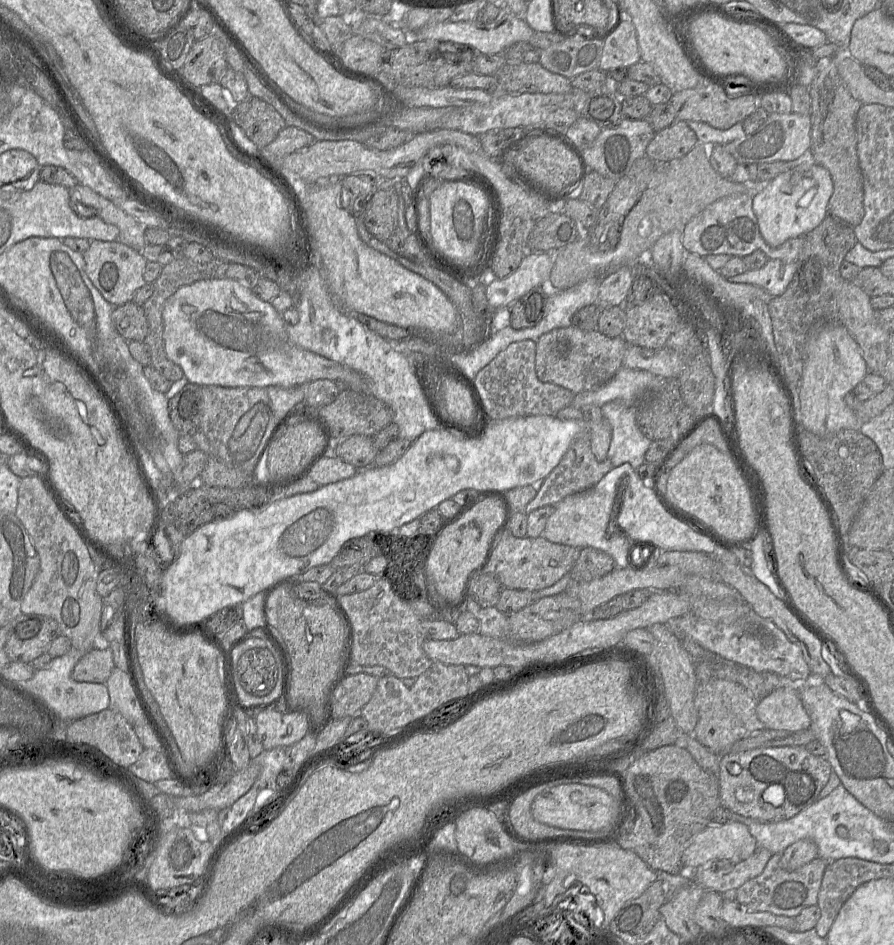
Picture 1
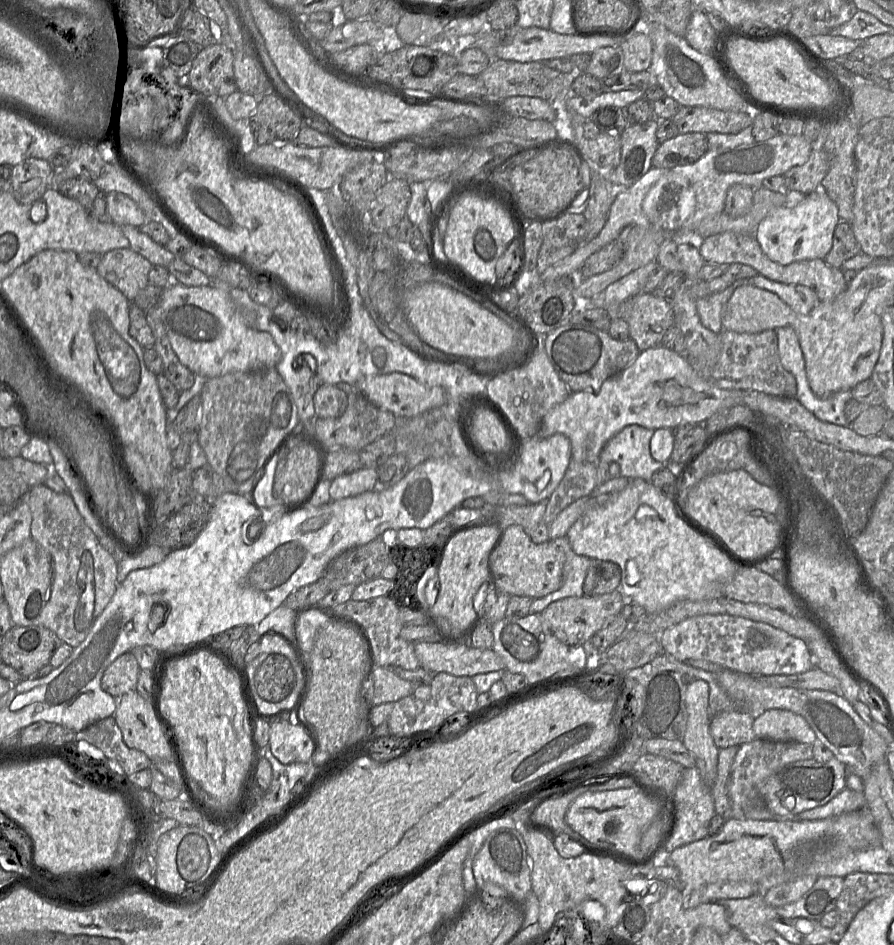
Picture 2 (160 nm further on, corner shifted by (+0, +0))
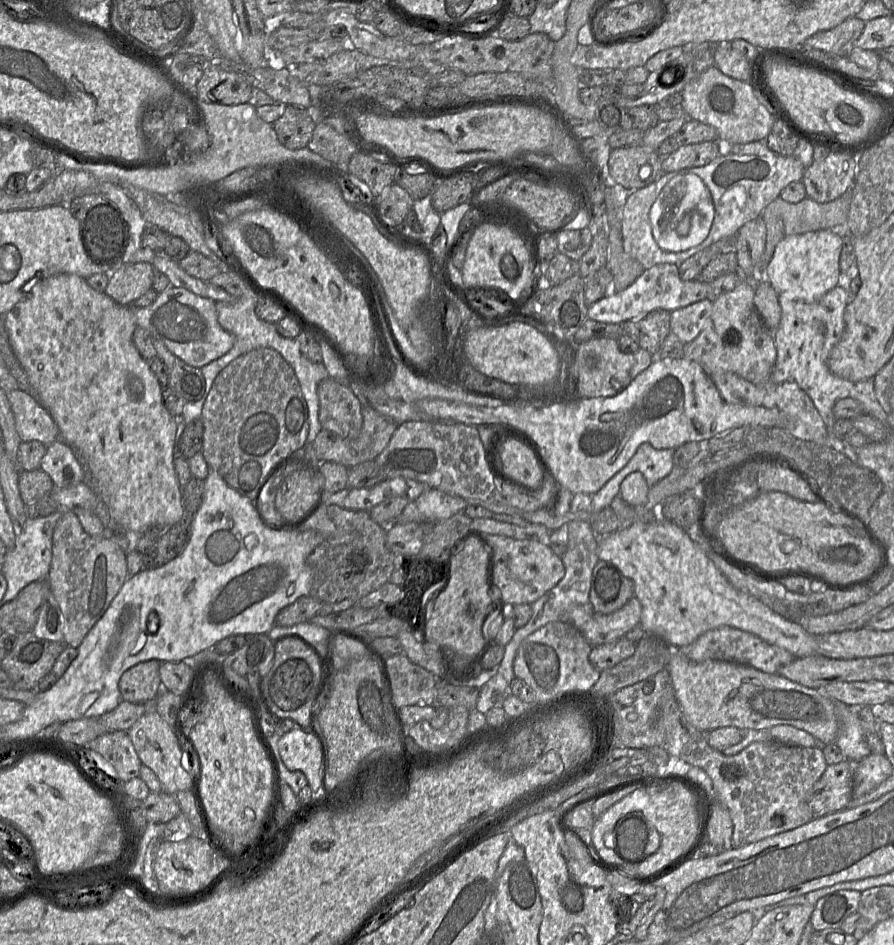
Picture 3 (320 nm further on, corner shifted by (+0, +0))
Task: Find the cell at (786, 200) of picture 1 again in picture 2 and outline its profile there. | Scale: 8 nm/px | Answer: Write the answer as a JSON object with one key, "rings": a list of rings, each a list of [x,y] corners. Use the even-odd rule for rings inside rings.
{"rings":[[[819,191],[806,195],[805,199],[794,207],[781,207],[771,212],[760,222],[756,239],[767,257],[780,265],[804,260],[824,260],[832,248],[834,230],[840,220],[836,204],[825,191]]]}

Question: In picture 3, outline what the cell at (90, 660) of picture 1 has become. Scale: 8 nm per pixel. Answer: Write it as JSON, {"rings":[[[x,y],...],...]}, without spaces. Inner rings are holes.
{"rings":[[[148,660],[126,670],[118,683],[122,700],[134,704],[153,703],[162,691],[160,664],[158,660]]]}

